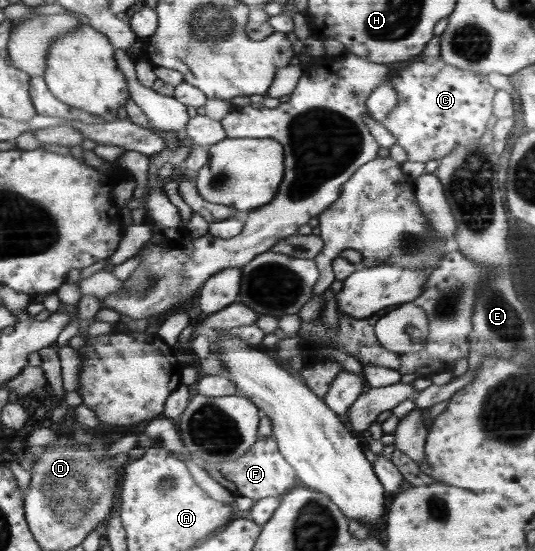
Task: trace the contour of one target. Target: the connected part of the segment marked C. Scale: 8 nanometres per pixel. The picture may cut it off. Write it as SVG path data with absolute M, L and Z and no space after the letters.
M440 57L425 62L414 62L398 74L394 74L394 78L388 82L394 85L398 93L397 106L388 114L383 124L386 130L396 137L396 144L404 148L408 160L412 162L440 160L457 146L466 146L479 140L482 136L482 128L486 130L488 120L492 116L494 88L488 82L484 82L484 76L478 76L472 71L464 71L449 63L445 64Z

